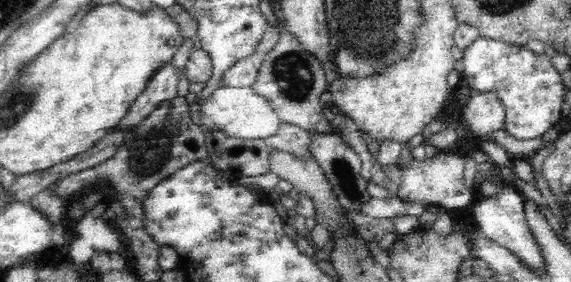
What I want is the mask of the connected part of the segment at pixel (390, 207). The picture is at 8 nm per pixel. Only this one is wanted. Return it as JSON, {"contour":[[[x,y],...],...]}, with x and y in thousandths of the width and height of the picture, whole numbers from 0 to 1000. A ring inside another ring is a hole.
{"contour":[[[685,691],[685,699],[671,699],[671,706],[660,706],[660,699],[650,699],[639,727],[629,741],[629,755],[639,755],[648,770],[660,773],[688,773],[702,762],[725,766],[732,784],[744,752],[744,723],[722,720],[711,713],[697,691]]]}

